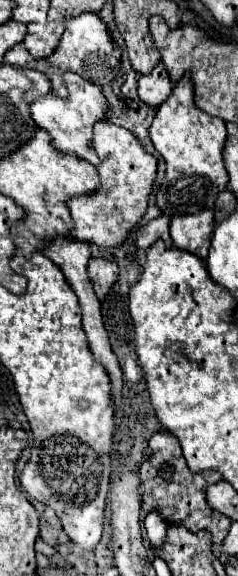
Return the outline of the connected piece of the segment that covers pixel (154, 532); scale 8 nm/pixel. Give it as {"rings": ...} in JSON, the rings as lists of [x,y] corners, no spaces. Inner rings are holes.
{"rings":[[[151,511],[151,513],[145,517],[145,529],[147,529],[147,535],[149,535],[149,543],[151,543],[153,547],[159,547],[159,543],[165,541],[167,521],[163,519],[161,513]]]}

